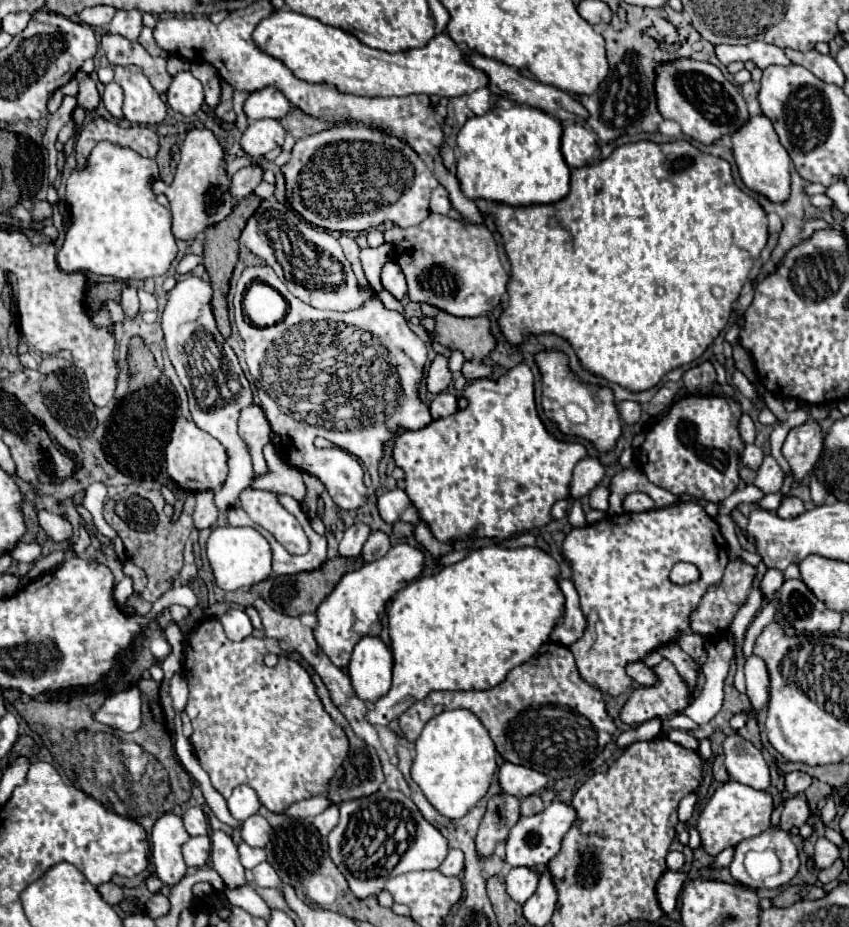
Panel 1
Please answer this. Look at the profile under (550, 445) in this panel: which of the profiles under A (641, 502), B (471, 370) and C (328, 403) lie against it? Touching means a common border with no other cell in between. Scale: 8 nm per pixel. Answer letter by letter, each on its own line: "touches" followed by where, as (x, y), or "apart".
A: apart
B: touches (480, 378)
C: touches (418, 428)

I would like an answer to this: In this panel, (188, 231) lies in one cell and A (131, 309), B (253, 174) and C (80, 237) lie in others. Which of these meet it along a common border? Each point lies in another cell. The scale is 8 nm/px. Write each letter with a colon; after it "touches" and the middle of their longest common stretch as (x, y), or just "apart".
A: apart
B: touches (229, 190)
C: touches (171, 223)

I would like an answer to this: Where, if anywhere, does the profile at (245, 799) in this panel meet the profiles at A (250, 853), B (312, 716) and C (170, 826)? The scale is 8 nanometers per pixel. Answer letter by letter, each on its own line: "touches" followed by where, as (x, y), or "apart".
A: apart
B: touches (251, 788)
C: apart

